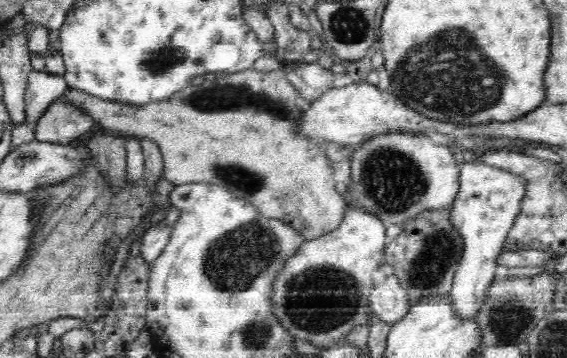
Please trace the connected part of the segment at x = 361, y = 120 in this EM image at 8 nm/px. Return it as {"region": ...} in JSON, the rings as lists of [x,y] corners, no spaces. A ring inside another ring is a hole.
{"region":[[[365,82],[327,89],[319,99],[310,103],[303,131],[307,131],[307,135],[315,135],[315,139],[323,139],[329,143],[356,146],[387,133],[429,133],[440,139],[450,135],[455,127],[450,123],[433,121],[430,117],[427,119],[421,112],[403,105],[395,95]]]}

